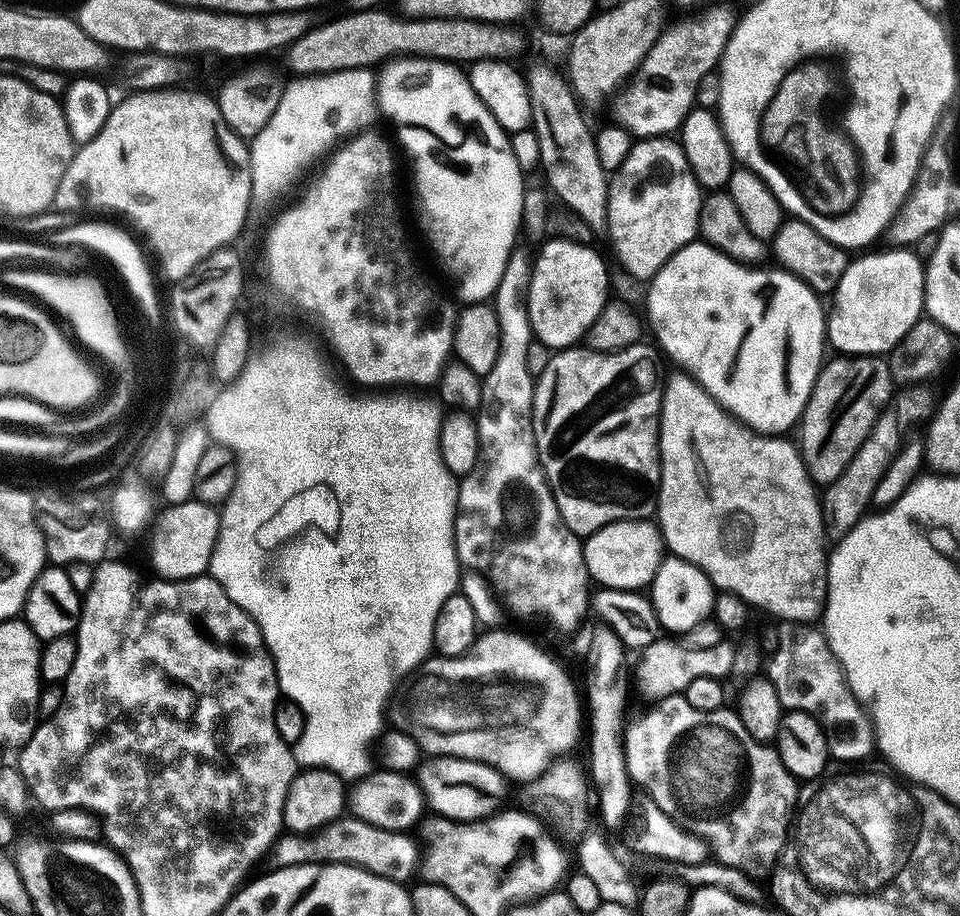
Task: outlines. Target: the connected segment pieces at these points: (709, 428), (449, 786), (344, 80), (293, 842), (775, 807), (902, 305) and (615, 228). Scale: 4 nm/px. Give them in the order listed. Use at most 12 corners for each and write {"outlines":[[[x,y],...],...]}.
{"outlines":[[[683,370],[660,394],[655,523],[713,588],[824,611],[799,447]],[[428,756],[427,807],[475,822],[505,807],[509,781],[477,760]],[[371,68],[301,76],[250,141],[252,191],[378,117]],[[341,818],[281,835],[276,868],[355,864],[408,882],[422,860],[411,835]],[[665,696],[628,779],[719,863],[775,860],[798,804],[725,706]],[[915,251],[849,259],[826,340],[883,357],[922,318]],[[675,139],[608,182],[610,246],[651,281],[697,239],[701,186]]]}

